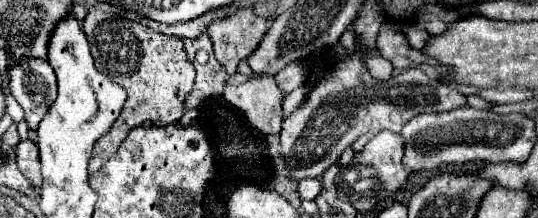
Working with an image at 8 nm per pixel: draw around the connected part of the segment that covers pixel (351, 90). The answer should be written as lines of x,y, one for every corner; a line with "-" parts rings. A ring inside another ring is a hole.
352,56
346,58
342,62
338,62
306,96
306,100
282,122
282,154
286,156
288,162
298,160
298,168
290,164
292,176
296,180
302,178
310,178
310,176
322,176
340,156
342,152
352,146
364,132
370,130
392,130
392,132
400,132
400,128
404,128
404,124
422,114
422,112
450,112
456,108
464,108
466,106
466,96
460,94
456,88
448,86
442,80
432,80
428,78
420,68
410,68
404,70
404,74
392,76
386,82
380,82
376,78
372,78
364,66
364,62
360,60
360,56

